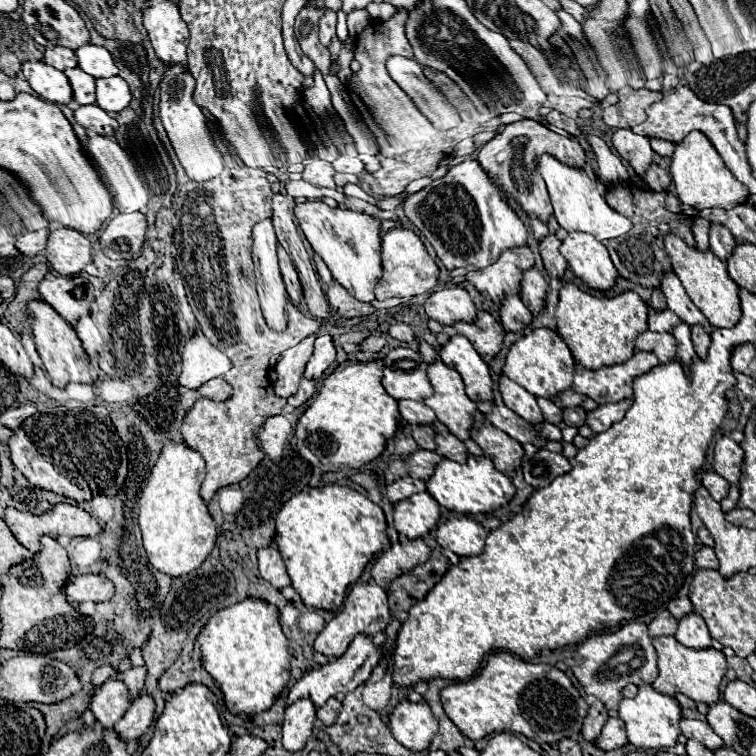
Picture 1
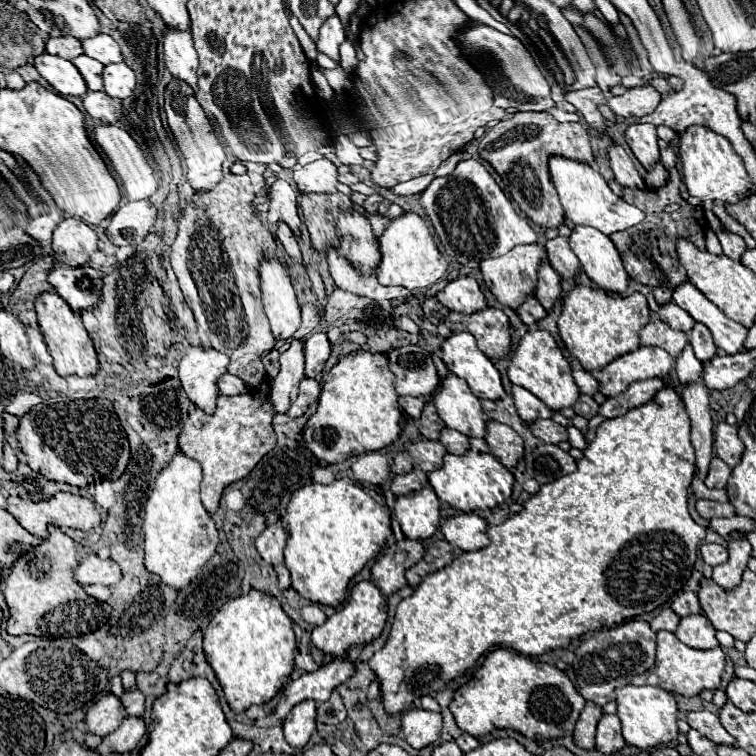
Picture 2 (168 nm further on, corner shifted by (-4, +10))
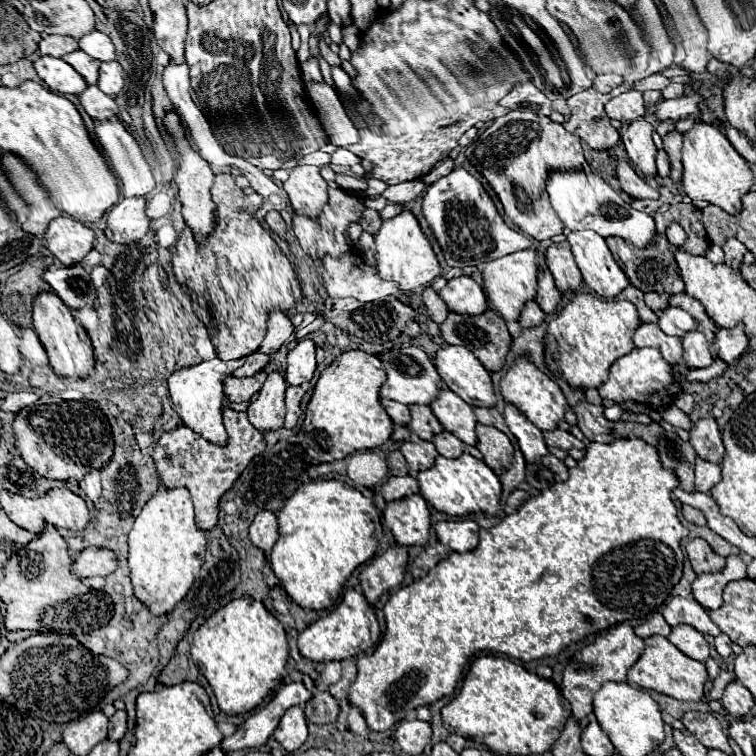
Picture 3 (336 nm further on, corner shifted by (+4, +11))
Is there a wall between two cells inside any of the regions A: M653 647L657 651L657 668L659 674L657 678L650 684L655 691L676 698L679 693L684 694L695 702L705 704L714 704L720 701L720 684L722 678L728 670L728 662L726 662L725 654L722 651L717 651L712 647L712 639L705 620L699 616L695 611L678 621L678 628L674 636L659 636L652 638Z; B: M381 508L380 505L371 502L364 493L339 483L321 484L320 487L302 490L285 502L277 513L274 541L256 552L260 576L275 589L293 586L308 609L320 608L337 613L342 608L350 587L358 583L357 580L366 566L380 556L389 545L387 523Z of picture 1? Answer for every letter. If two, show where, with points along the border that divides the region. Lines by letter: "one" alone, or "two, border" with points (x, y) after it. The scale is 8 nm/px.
A: two, border (673, 637), (684, 645), (695, 649), (711, 647)
B: two, border (273, 541), (276, 543), (286, 573), (290, 578), (290, 585)

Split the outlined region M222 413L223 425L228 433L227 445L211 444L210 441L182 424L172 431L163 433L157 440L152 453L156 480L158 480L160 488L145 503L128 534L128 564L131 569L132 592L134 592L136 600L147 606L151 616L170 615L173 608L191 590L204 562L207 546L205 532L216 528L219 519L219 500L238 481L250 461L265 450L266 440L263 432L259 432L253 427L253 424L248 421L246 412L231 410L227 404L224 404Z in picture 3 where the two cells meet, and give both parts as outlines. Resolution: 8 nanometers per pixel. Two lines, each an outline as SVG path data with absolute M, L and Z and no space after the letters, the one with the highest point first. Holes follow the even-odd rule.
M223 406L223 425L228 433L225 446L211 444L192 429L182 424L172 431L167 431L157 440L152 453L156 480L160 488L185 488L190 493L194 506L195 524L201 531L216 528L219 519L219 500L238 481L250 461L265 450L266 440L263 432L253 427L248 421L247 413L231 410Z
M159 488L157 493L145 503L143 510L134 521L128 534L128 564L132 583L132 592L136 600L147 606L151 616L168 616L173 608L186 597L195 579L199 576L204 562L207 540L205 532L195 524L194 506L190 493L185 488Z

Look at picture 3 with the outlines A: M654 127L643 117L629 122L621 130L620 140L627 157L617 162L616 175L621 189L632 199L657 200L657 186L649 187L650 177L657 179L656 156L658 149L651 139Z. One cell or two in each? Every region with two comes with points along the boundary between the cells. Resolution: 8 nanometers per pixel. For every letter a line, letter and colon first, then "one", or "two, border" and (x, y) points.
A: two, border (625, 158), (640, 174), (648, 179)

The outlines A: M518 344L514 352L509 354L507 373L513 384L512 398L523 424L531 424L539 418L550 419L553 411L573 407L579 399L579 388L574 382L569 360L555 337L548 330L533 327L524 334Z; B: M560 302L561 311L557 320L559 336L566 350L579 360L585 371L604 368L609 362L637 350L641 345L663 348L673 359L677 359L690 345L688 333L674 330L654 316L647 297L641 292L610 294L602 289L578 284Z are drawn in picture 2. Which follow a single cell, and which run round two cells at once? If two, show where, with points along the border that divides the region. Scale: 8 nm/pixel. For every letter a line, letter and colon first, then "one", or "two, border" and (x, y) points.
A: two, border (513, 385), (526, 387), (552, 411)
B: two, border (653, 315), (639, 331), (639, 341), (642, 344)

